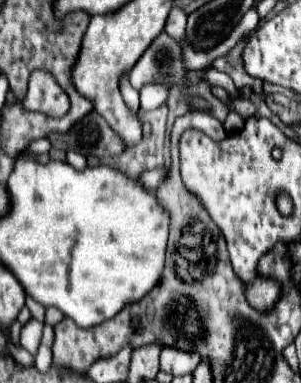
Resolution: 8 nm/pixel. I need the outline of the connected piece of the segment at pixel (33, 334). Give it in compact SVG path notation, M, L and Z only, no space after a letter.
M30 319L20 331L20 345L32 355L36 355L36 351L38 351L40 337L42 337L42 327L44 327L42 323L38 323L36 319Z

